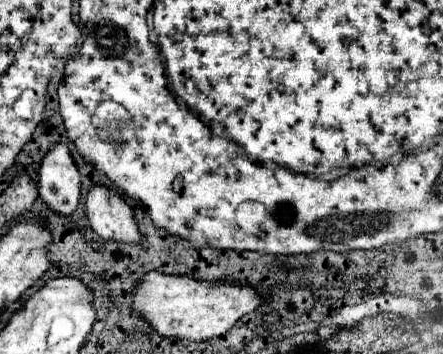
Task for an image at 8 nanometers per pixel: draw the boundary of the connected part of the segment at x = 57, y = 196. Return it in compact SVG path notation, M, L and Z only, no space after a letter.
M53 145L39 169L39 197L59 215L71 215L79 205L79 171L67 145Z

